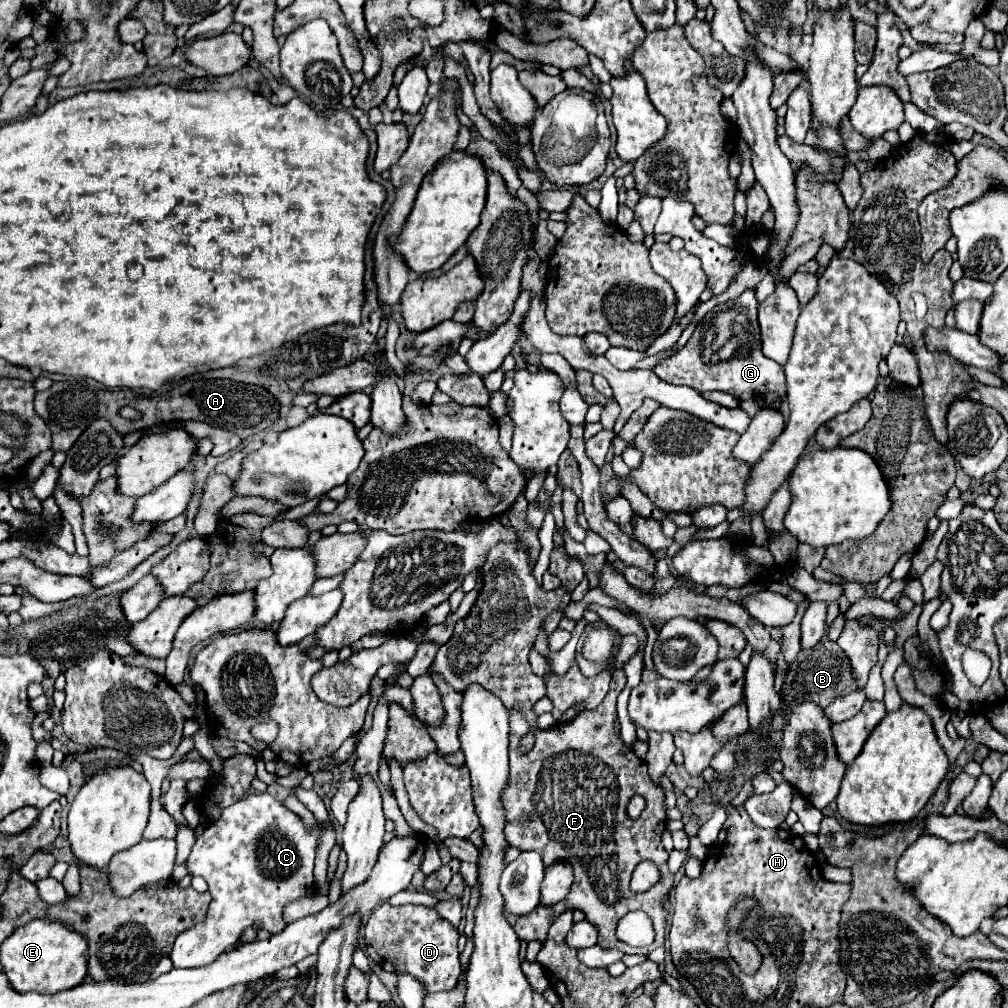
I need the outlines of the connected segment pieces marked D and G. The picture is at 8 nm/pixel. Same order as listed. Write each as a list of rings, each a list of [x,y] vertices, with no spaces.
[[[385,902],[373,910],[365,926],[365,946],[371,962],[387,972],[411,974],[423,984],[425,992],[443,992],[457,986],[461,972],[457,940],[457,928],[443,920],[433,908],[413,904],[395,908]]]
[[[701,324],[695,328],[693,336],[689,338],[689,342],[685,344],[685,348],[681,352],[677,352],[675,356],[659,362],[653,372],[671,384],[685,384],[691,386],[699,392],[705,390],[725,390],[731,396],[735,396],[737,400],[749,400],[749,398],[759,398],[767,392],[777,392],[779,396],[785,396],[785,374],[783,374],[783,366],[779,366],[777,362],[769,360],[763,356],[761,352],[761,344],[759,344],[760,330],[755,327],[755,342],[753,346],[745,352],[745,350],[737,350],[729,360],[719,360],[717,354],[711,350],[711,340],[709,334],[703,336],[701,332]]]

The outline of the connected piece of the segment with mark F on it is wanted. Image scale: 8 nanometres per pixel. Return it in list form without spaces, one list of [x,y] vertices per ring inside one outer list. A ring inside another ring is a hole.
[[[617,668],[617,670],[613,672],[613,676],[611,676],[611,690],[609,690],[609,694],[605,696],[605,700],[603,700],[595,710],[585,710],[585,712],[581,712],[579,716],[575,716],[573,720],[569,720],[569,722],[559,722],[559,724],[551,726],[549,730],[539,730],[539,732],[535,732],[535,746],[533,746],[529,752],[525,752],[525,754],[519,750],[519,744],[521,744],[521,736],[525,736],[525,732],[529,732],[529,724],[525,724],[525,720],[521,720],[521,712],[511,712],[511,752],[509,752],[509,758],[511,758],[511,772],[509,772],[509,788],[505,788],[505,796],[503,796],[505,808],[511,808],[511,810],[507,810],[507,820],[509,820],[509,824],[505,826],[505,836],[507,836],[509,844],[511,844],[511,846],[517,846],[519,850],[535,850],[535,852],[539,852],[539,854],[543,856],[545,864],[569,862],[569,864],[573,866],[573,886],[571,886],[571,894],[567,894],[565,900],[561,900],[561,902],[555,904],[555,906],[539,906],[539,908],[535,908],[533,912],[529,912],[527,916],[519,916],[519,918],[517,918],[517,922],[515,922],[513,928],[515,928],[515,932],[517,932],[517,936],[519,936],[521,940],[525,940],[525,942],[531,942],[531,940],[545,942],[547,930],[549,930],[549,926],[553,924],[553,918],[555,918],[557,914],[561,914],[561,910],[569,910],[569,908],[575,910],[575,908],[579,908],[579,910],[585,912],[587,922],[591,922],[593,926],[597,926],[597,930],[599,930],[599,946],[603,946],[603,948],[617,948],[617,950],[621,950],[623,954],[647,954],[651,948],[663,946],[665,920],[667,920],[667,912],[663,910],[663,902],[665,902],[665,898],[669,896],[669,892],[671,892],[671,888],[673,888],[673,878],[675,878],[675,876],[669,872],[669,868],[667,868],[667,858],[669,858],[669,854],[667,854],[667,850],[665,850],[663,844],[661,844],[661,832],[665,830],[665,824],[667,824],[665,806],[663,806],[665,792],[663,792],[663,788],[657,788],[653,782],[649,782],[649,774],[647,774],[645,762],[633,754],[631,746],[625,746],[625,742],[621,740],[621,736],[615,734],[615,720],[617,720],[617,708],[615,708],[615,704],[617,704],[617,696],[619,696],[619,692],[623,690],[623,686],[625,686],[625,674],[623,674],[621,668]],[[633,794],[641,794],[641,796],[647,798],[647,808],[643,810],[641,818],[637,818],[637,820],[629,820],[629,816],[625,816],[625,804],[629,802],[629,798],[631,798]],[[643,860],[653,860],[653,862],[659,866],[659,870],[661,870],[661,882],[659,882],[657,886],[653,886],[649,892],[645,892],[645,894],[635,894],[635,898],[633,898],[633,892],[631,892],[631,888],[629,888],[629,878],[631,878],[635,866],[637,866],[639,862],[643,862]],[[629,910],[643,910],[643,912],[647,912],[647,914],[651,916],[653,928],[655,928],[655,942],[653,942],[651,948],[631,948],[629,944],[619,942],[619,940],[615,938],[617,920],[621,920],[621,918],[625,916],[625,912],[629,912]]]

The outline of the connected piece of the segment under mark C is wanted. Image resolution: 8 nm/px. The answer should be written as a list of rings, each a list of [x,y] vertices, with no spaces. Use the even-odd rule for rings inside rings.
[[[267,792],[243,796],[233,806],[223,808],[221,818],[201,832],[187,860],[189,874],[203,876],[205,882],[209,884],[209,894],[213,896],[213,902],[209,904],[209,912],[203,924],[195,924],[193,928],[189,928],[189,932],[181,932],[181,936],[177,936],[175,946],[169,954],[173,966],[199,968],[211,964],[219,954],[223,954],[229,946],[233,946],[239,940],[241,932],[247,926],[253,926],[255,922],[259,922],[261,928],[269,930],[271,934],[281,932],[285,926],[281,916],[283,906],[301,896],[313,894],[313,860],[317,842],[319,832],[317,834],[307,832],[301,818],[291,810],[287,810],[279,800],[275,800]]]

